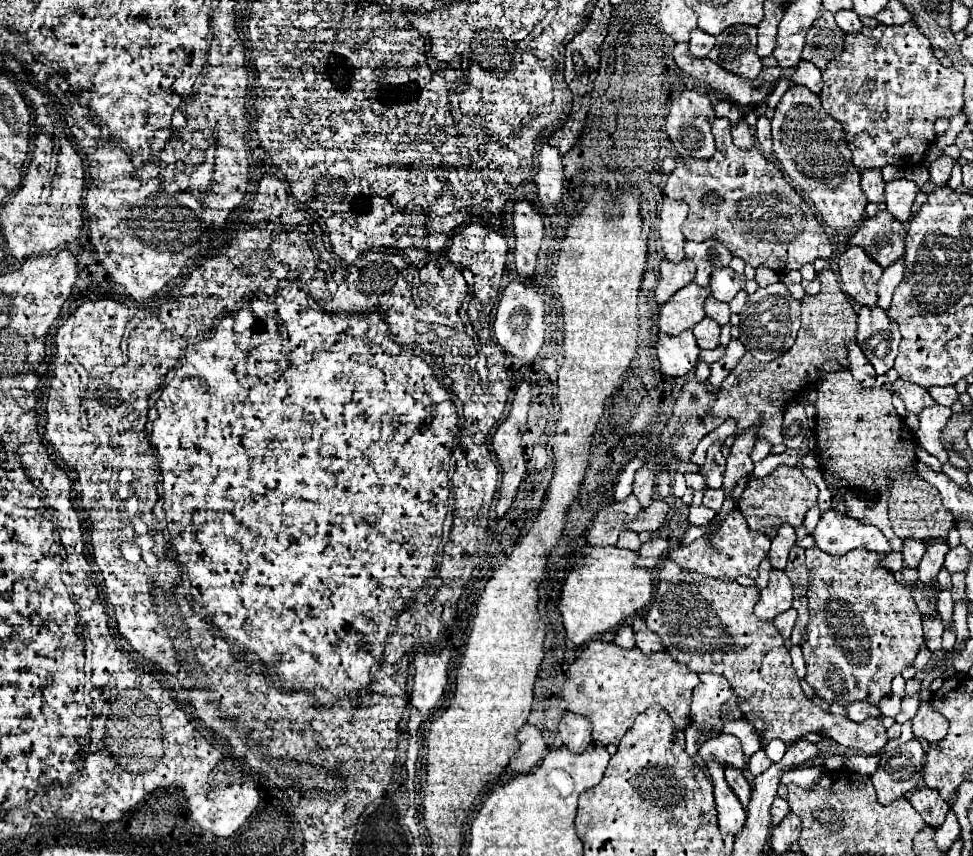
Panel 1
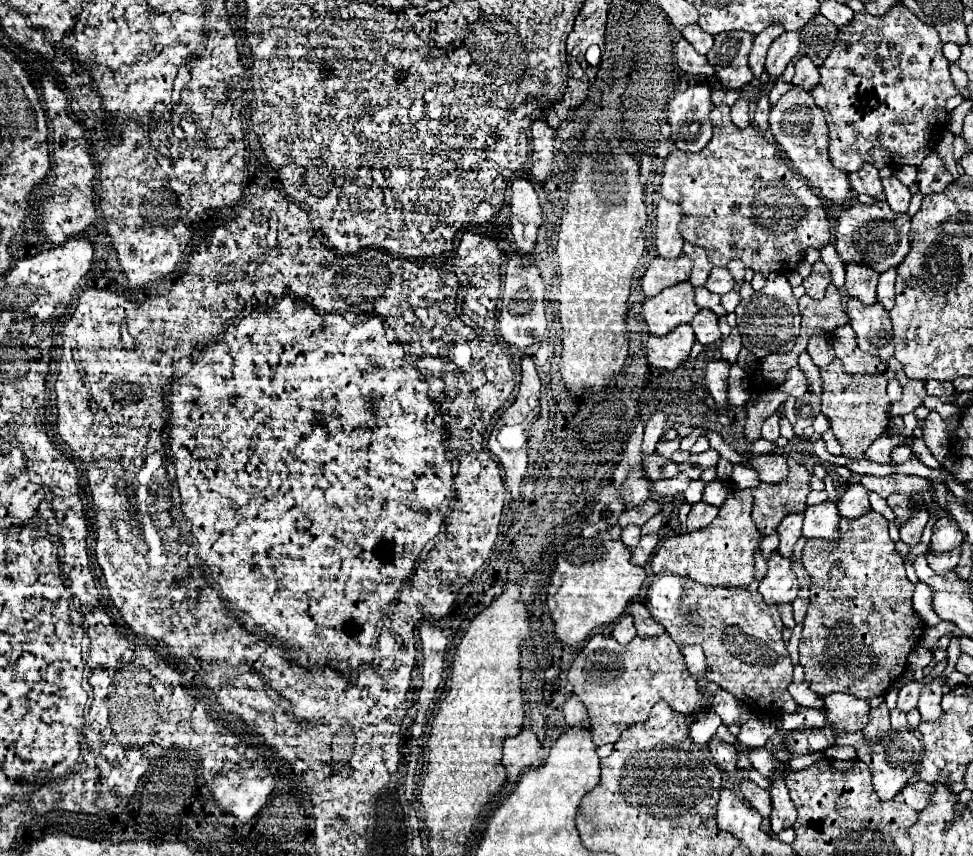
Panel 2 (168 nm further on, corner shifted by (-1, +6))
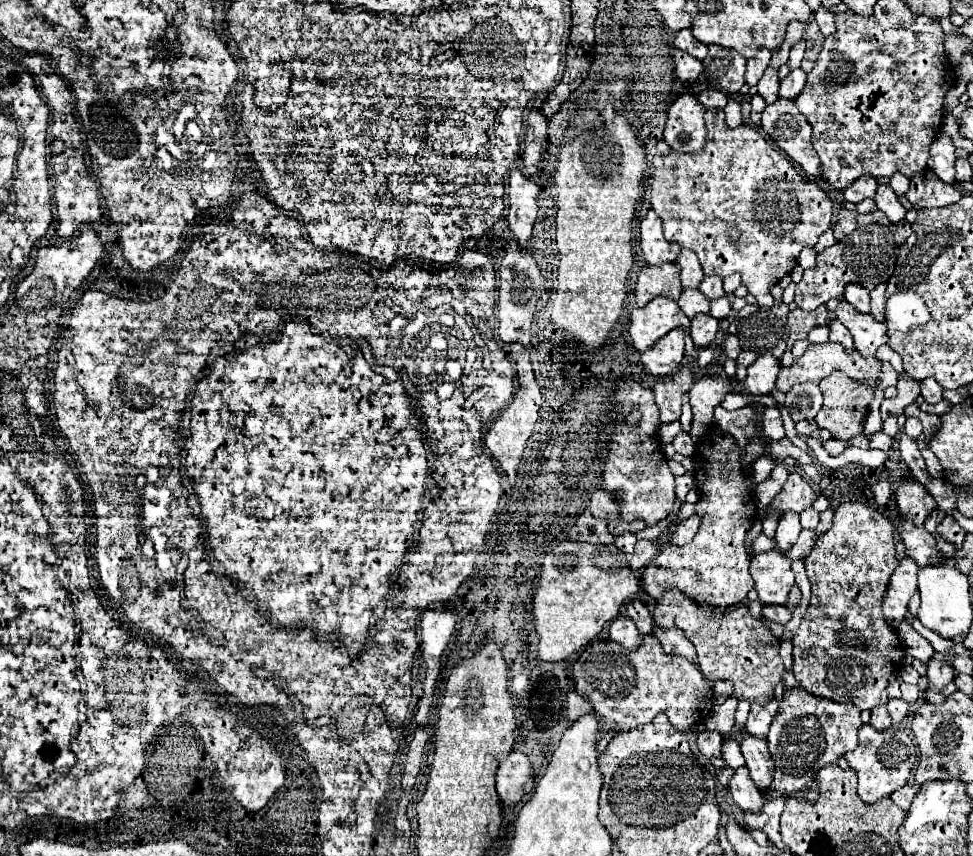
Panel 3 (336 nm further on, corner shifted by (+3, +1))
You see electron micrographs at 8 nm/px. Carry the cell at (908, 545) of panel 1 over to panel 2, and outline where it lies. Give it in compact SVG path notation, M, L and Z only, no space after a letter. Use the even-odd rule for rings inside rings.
M918 510L914 512L912 520L908 520L902 528L900 528L900 540L906 542L910 548L916 546L920 542L920 536L922 536L922 530L928 522L928 512L926 510Z

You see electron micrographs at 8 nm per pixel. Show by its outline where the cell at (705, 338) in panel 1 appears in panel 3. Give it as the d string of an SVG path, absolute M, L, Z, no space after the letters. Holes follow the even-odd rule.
M696 315L690 325L690 335L696 347L706 347L716 339L718 333L718 319L710 315Z

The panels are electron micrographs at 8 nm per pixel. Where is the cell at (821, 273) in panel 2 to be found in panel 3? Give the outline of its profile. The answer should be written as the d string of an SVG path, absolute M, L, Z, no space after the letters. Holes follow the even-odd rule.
M848 209L838 213L838 221L832 229L836 243L818 253L818 265L814 269L806 269L802 281L796 285L796 305L804 311L814 311L830 299L842 301L844 287L848 283L858 283L872 291L878 283L888 281L894 271L900 245L912 233L910 223L892 223L880 211L862 215Z

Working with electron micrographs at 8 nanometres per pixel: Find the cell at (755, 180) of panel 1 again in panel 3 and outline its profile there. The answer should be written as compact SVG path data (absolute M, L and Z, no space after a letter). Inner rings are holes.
M708 109L706 115L706 135L708 135L708 141L704 143L704 149L700 149L700 153L694 153L694 155L688 155L688 153L668 153L664 157L664 165L660 169L660 173L656 171L656 179L652 183L652 193L650 193L650 205L652 209L658 213L658 217L664 221L664 235L668 241L672 243L678 243L680 247L688 247L692 249L700 263L702 263L702 269L704 269L704 275L718 275L718 277L726 277L726 275L732 275L732 273L740 273L742 277L742 285L748 289L750 295L756 297L756 305L758 307L772 307L774 305L774 299L770 295L770 287L774 287L784 275L790 275L792 269L798 265L798 253L804 249L804 247L814 247L818 243L818 237L830 227L830 219L832 219L832 201L830 197L812 181L808 181L800 171L798 167L778 149L774 149L756 129L748 127L748 125L740 125L736 129L730 129L724 121L724 111L722 109Z

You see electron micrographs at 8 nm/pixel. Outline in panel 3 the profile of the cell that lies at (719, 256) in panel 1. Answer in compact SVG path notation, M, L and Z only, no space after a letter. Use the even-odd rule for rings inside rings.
M682 249L678 259L676 259L676 265L680 267L680 279L682 279L682 287L688 289L696 289L700 285L700 281L704 279L704 273L702 273L702 267L700 267L700 261L696 257L694 251L690 249Z

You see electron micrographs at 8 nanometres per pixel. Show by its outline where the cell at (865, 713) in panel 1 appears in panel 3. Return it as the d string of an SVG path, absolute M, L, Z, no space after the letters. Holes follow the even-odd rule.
M802 687L788 689L780 701L778 713L772 719L766 737L768 751L772 753L772 761L776 765L774 779L766 793L766 799L784 795L816 803L818 797L818 785L814 779L816 773L824 765L834 765L842 755L856 749L860 727L862 727L860 711L854 705L834 703L830 699L816 697L804 691Z

